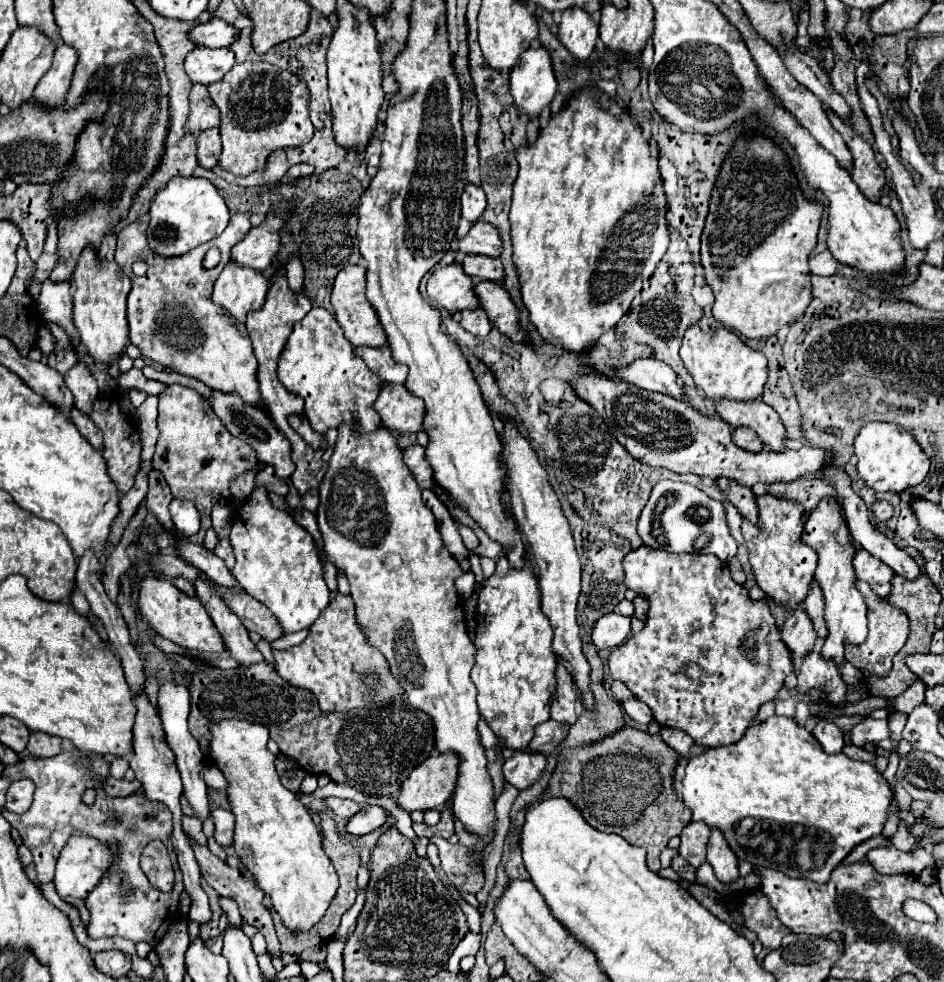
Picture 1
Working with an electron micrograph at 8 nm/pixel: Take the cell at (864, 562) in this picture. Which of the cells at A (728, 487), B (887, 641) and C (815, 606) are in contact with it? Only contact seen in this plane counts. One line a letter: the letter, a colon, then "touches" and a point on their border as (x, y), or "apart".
A: apart
B: touches (871, 587)
C: apart

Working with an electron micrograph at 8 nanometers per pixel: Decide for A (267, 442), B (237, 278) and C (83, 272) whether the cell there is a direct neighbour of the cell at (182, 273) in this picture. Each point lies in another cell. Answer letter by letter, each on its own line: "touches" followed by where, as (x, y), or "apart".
A: touches (241, 397)
B: touches (220, 304)
C: touches (126, 298)

